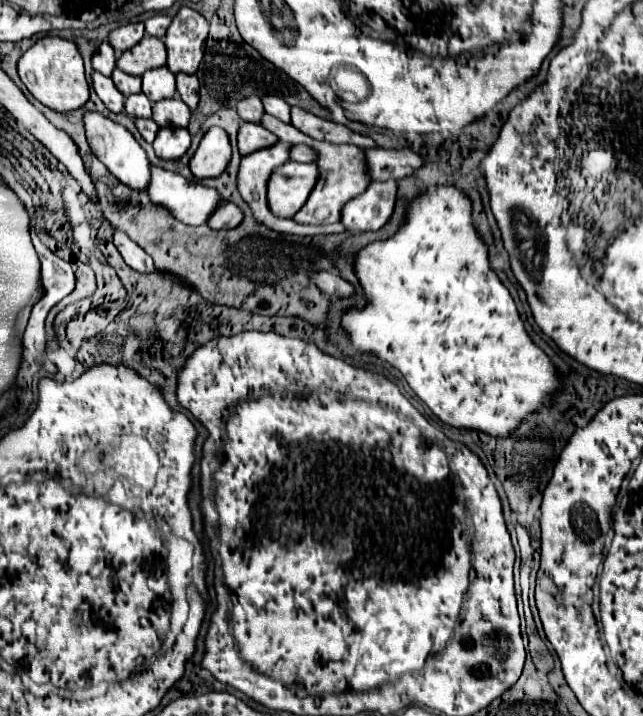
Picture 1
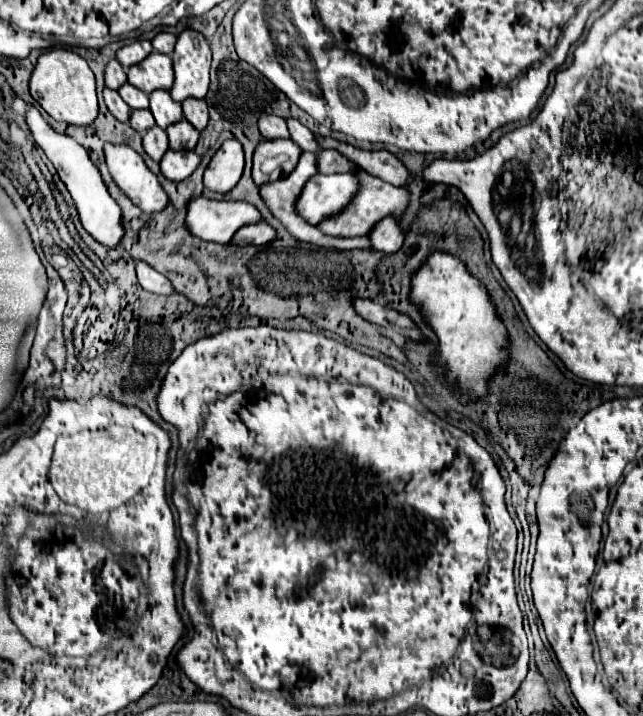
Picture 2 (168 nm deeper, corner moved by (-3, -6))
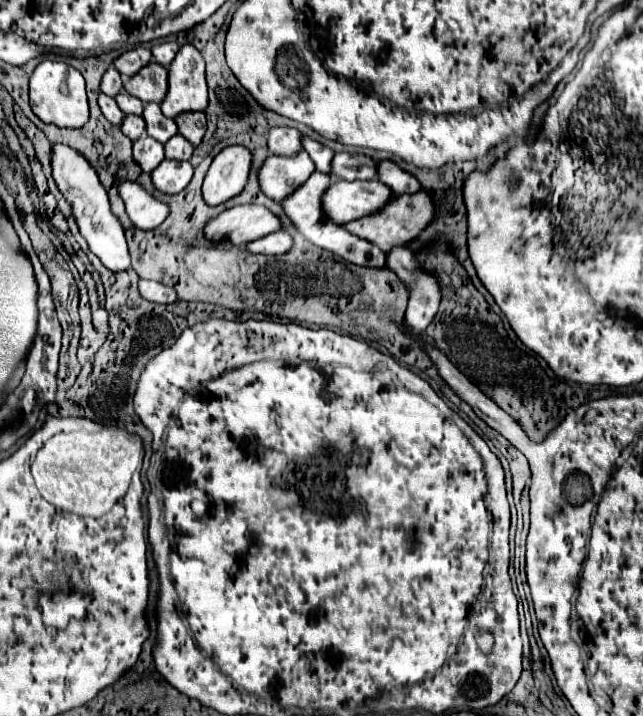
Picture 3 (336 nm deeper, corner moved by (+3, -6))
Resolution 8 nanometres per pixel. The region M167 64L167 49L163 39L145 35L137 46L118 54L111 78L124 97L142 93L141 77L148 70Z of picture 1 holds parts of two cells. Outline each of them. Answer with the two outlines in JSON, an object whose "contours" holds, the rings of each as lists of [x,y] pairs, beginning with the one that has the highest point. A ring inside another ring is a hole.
{"contours":[[[[145,35],[137,46],[118,54],[116,67],[131,76],[142,77],[148,70],[167,64],[167,49],[163,39]]],[[[116,67],[115,70],[113,70],[111,78],[114,85],[116,85],[116,89],[120,90],[120,93],[123,94],[124,97],[142,93],[141,77],[131,76]]]]}

